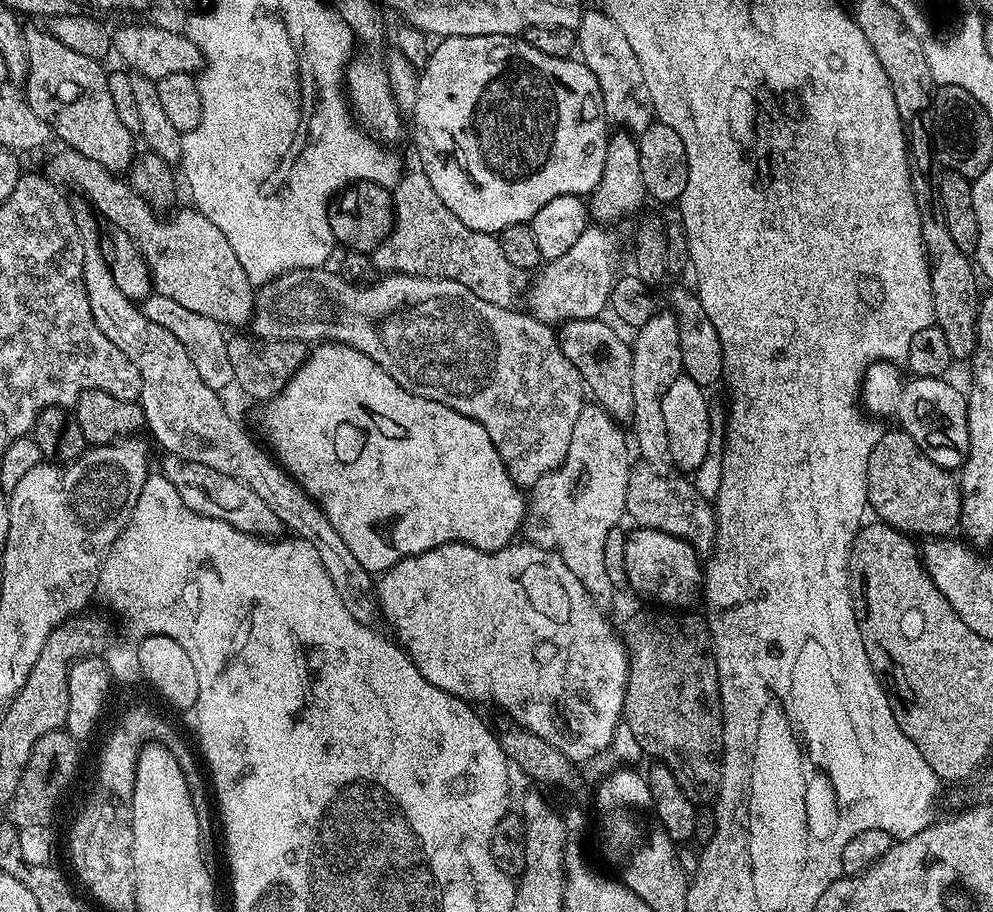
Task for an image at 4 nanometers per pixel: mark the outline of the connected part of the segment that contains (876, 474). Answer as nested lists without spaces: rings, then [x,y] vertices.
[[[903,430],[885,431],[868,463],[868,506],[877,521],[917,538],[948,538],[960,528],[960,486],[949,469],[938,466]]]

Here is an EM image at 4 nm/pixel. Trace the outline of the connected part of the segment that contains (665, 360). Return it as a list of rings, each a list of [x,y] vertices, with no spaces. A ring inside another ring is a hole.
[[[657,311],[646,321],[635,333],[636,341],[631,341],[632,350],[632,389],[634,390],[634,418],[630,425],[630,432],[636,435],[634,448],[640,451],[639,459],[649,464],[658,474],[669,474],[673,471],[674,465],[670,456],[670,438],[666,438],[666,422],[662,418],[662,394],[674,382],[674,378],[681,375],[684,363],[682,362],[682,350],[680,349],[680,327],[675,315],[671,311]]]

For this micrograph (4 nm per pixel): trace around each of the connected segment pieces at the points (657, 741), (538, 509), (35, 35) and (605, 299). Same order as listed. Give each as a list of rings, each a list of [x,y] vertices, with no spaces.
[[[672,610],[636,612],[624,624],[622,639],[628,650],[628,685],[622,720],[638,738],[645,757],[664,764],[678,778],[678,786],[697,806],[708,806],[720,793],[724,759],[724,715],[720,709],[720,679],[708,625],[696,616],[675,616]]]
[[[595,402],[585,403],[584,409],[578,414],[578,422],[574,422],[574,434],[570,434],[570,450],[566,450],[566,458],[560,463],[553,472],[548,472],[542,478],[538,478],[536,484],[531,485],[530,499],[526,504],[524,514],[524,523],[522,525],[522,536],[529,544],[536,544],[539,548],[546,549],[547,552],[556,552],[563,560],[569,562],[577,562],[580,560],[580,568],[578,564],[578,578],[584,583],[585,588],[594,589],[594,596],[601,605],[607,606],[612,600],[614,589],[610,582],[610,577],[606,575],[606,550],[602,545],[606,542],[606,534],[610,529],[617,527],[625,519],[624,503],[626,502],[626,486],[628,485],[628,474],[630,471],[630,463],[628,464],[628,448],[630,452],[630,444],[624,441],[625,429],[616,423],[616,419],[607,412],[600,404]]]
[[[47,30],[29,31],[26,43],[28,75],[24,78],[22,96],[30,110],[52,127],[55,139],[64,143],[61,145],[90,158],[90,162],[98,162],[107,172],[127,173],[138,152],[137,141],[118,118],[118,110],[110,99],[105,65],[62,46]]]
[[[589,226],[582,230],[578,242],[562,254],[562,258],[547,261],[535,273],[536,281],[531,281],[526,292],[527,307],[531,315],[543,324],[559,326],[565,320],[594,320],[600,312],[609,307],[612,287],[616,285],[616,240],[604,226]]]

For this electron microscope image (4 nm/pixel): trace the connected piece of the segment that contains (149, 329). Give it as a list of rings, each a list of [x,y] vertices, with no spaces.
[[[84,200],[75,201],[72,204],[72,212],[75,214],[75,225],[78,228],[80,241],[83,242],[83,284],[86,286],[87,301],[90,302],[90,314],[94,314],[94,322],[98,322],[98,330],[134,362],[134,366],[140,375],[140,395],[138,403],[144,411],[144,423],[147,431],[152,431],[152,436],[165,449],[167,455],[177,456],[190,462],[198,462],[202,466],[210,466],[210,470],[218,470],[218,474],[226,474],[254,490],[270,510],[280,519],[281,525],[288,528],[293,537],[310,542],[314,550],[318,550],[318,558],[322,558],[322,566],[326,574],[330,574],[330,582],[334,582],[334,590],[338,590],[338,598],[342,598],[342,606],[350,610],[350,614],[359,624],[365,626],[375,625],[375,620],[381,619],[380,602],[376,599],[374,591],[373,573],[367,572],[354,558],[354,553],[346,547],[346,542],[338,538],[338,530],[330,526],[330,518],[326,518],[323,510],[313,502],[305,492],[300,489],[300,485],[285,472],[271,455],[264,454],[265,449],[258,448],[240,429],[240,424],[232,420],[226,405],[220,401],[221,393],[217,389],[211,388],[198,375],[198,370],[194,370],[194,362],[190,362],[190,356],[186,354],[186,348],[170,330],[158,326],[158,322],[150,322],[144,317],[141,305],[135,299],[127,297],[122,290],[116,286],[109,267],[109,259],[104,253],[104,248],[99,244],[100,232],[98,230],[99,219],[91,205]]]

